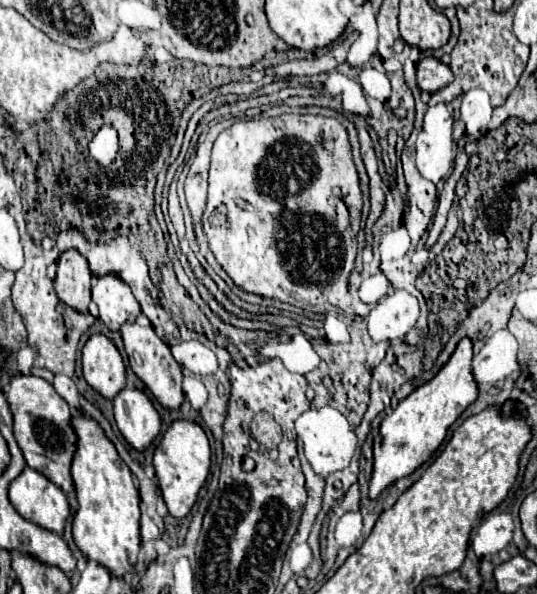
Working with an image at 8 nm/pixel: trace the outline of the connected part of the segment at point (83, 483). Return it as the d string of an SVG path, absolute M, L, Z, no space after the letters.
M82 415L72 419L72 427L78 435L78 449L72 461L72 479L80 503L72 523L74 543L86 559L108 567L114 577L124 577L126 573L134 573L140 551L140 497L136 481L94 419Z

